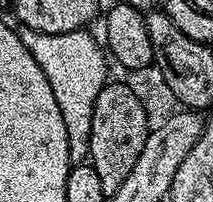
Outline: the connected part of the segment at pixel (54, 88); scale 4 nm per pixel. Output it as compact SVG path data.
M21 28L19 32L23 46L27 46L27 50L31 50L31 58L39 62L39 70L47 74L47 82L51 82L51 94L55 94L55 102L59 102L59 114L63 114L63 126L67 126L70 165L83 164L89 159L91 114L95 114L95 98L99 98L99 90L103 90L110 79L109 68L105 65L107 56L102 45L98 37L96 40L87 33L78 30L67 34L43 34L30 28Z

